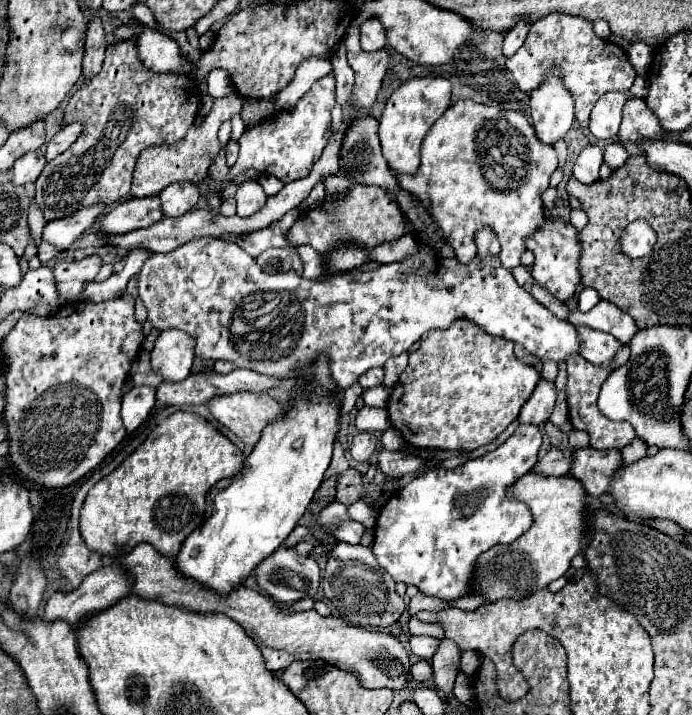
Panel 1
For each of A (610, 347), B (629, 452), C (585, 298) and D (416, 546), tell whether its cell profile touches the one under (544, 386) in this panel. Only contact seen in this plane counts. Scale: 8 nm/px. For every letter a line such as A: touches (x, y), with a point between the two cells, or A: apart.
A: apart
B: apart
C: apart
D: touches (530, 424)

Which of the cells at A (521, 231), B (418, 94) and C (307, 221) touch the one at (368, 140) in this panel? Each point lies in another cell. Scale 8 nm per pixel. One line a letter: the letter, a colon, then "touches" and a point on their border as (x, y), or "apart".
A: touches (401, 187)
B: touches (381, 151)
C: touches (387, 191)

